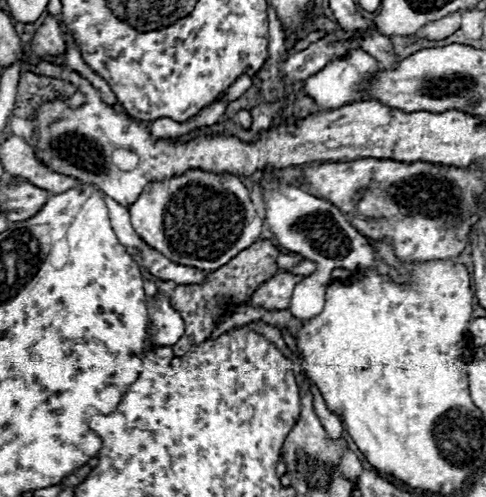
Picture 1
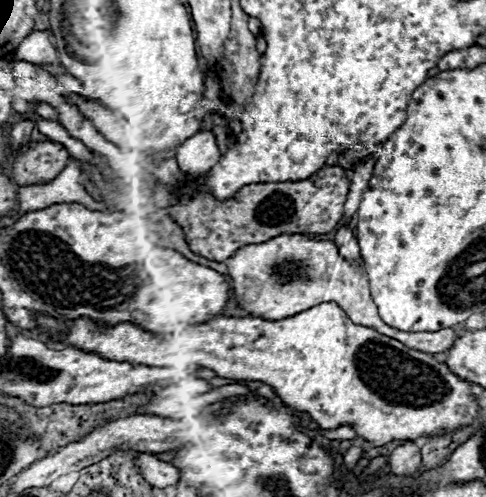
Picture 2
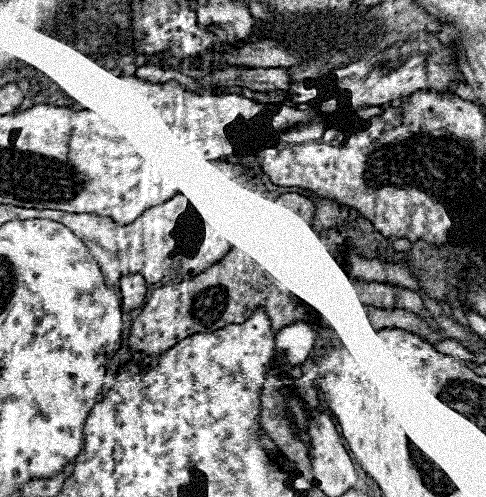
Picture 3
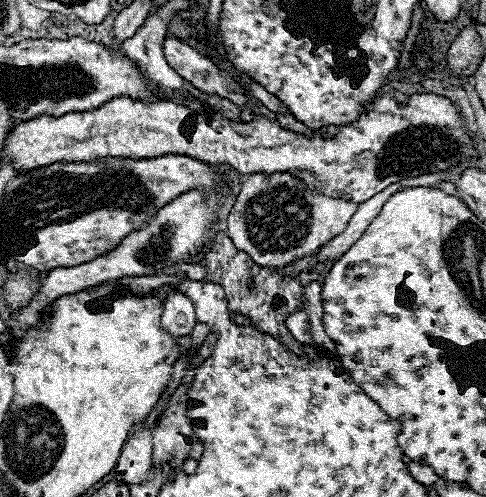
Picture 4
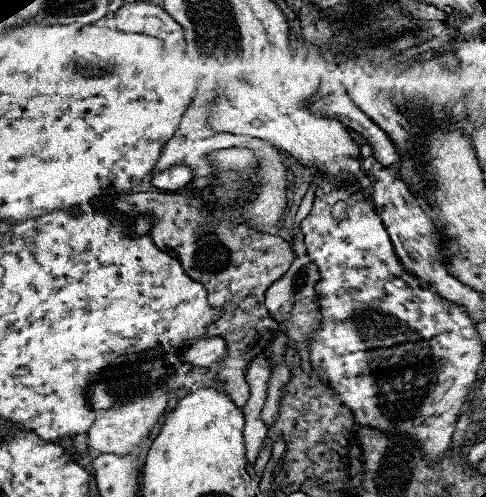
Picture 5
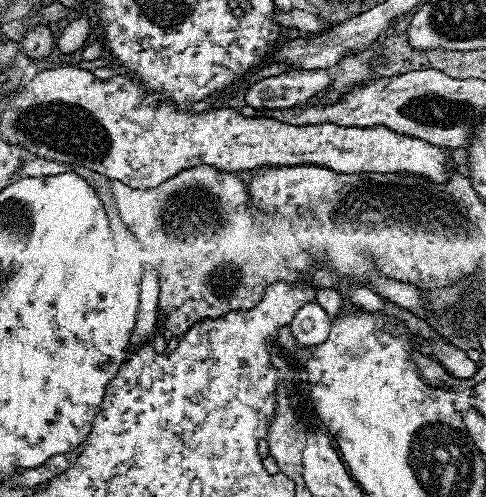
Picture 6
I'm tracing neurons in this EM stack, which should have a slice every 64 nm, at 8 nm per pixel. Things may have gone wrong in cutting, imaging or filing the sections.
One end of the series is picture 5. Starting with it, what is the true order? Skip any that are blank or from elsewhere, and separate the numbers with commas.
5, 3, 2, 6, 4, 1

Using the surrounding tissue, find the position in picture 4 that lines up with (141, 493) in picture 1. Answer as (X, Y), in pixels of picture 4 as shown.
(365, 495)

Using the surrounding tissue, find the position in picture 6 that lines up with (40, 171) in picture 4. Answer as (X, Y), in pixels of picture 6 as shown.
(435, 190)

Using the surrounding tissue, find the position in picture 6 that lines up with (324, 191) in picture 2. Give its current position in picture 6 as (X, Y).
(176, 307)

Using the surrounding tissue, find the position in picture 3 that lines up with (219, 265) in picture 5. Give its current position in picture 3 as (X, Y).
(220, 305)

